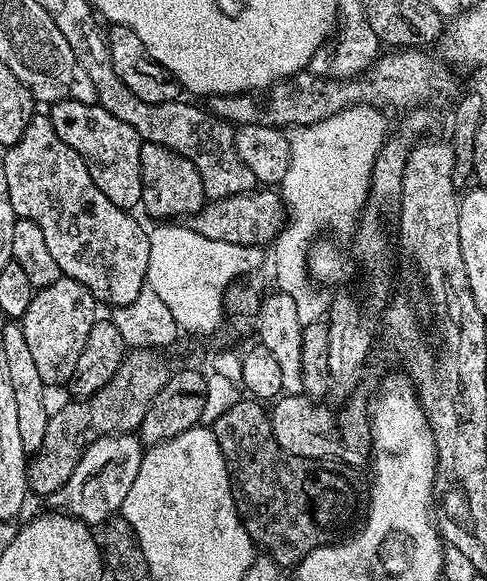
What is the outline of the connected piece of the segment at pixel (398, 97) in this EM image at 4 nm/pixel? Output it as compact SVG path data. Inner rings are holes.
M395 49L391 55L382 54L361 75L354 79L322 79L306 69L290 78L273 84L257 93L244 95L211 95L207 99L210 115L237 127L243 125L267 125L278 129L290 129L311 125L339 113L345 107L367 104L371 107L408 113L422 108L428 99L449 95L453 91L450 68L440 58L428 55L425 49Z

